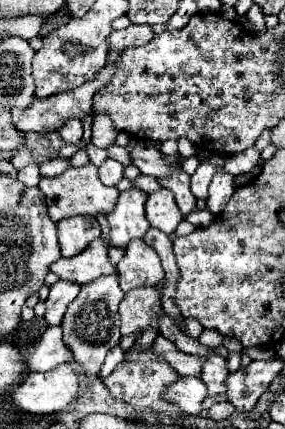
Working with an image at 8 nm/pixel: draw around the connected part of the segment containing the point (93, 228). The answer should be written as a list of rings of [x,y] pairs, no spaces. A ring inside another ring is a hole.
[[[69,217],[57,223],[57,237],[63,257],[73,257],[81,253],[93,239],[101,235],[99,223],[91,217]]]

